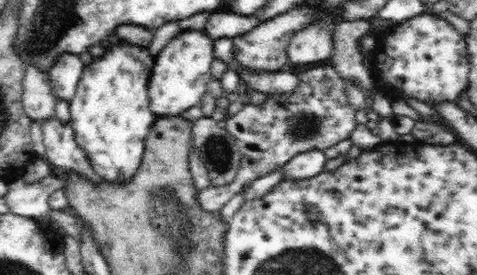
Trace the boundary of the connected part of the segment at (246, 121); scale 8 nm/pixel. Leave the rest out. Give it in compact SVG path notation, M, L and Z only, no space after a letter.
M312 67L298 74L298 85L293 92L268 93L265 104L256 106L246 104L235 108L231 115L226 118L224 124L226 130L235 138L237 147L242 153L239 170L235 180L227 186L213 186L203 190L196 190L195 199L206 211L217 213L229 200L231 196L239 194L243 189L248 189L251 182L277 171L284 167L294 156L310 151L325 151L342 141L348 140L358 126L356 110L350 106L347 93L345 92L345 81L337 74L333 67Z

